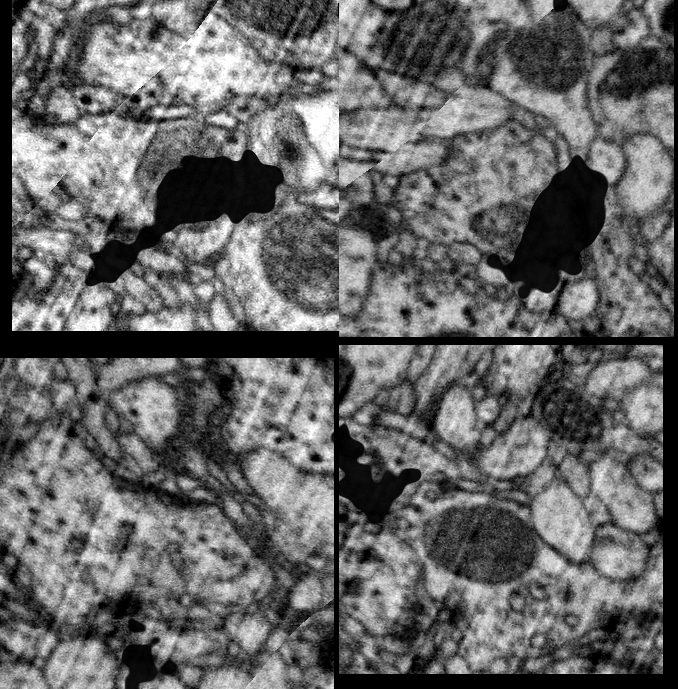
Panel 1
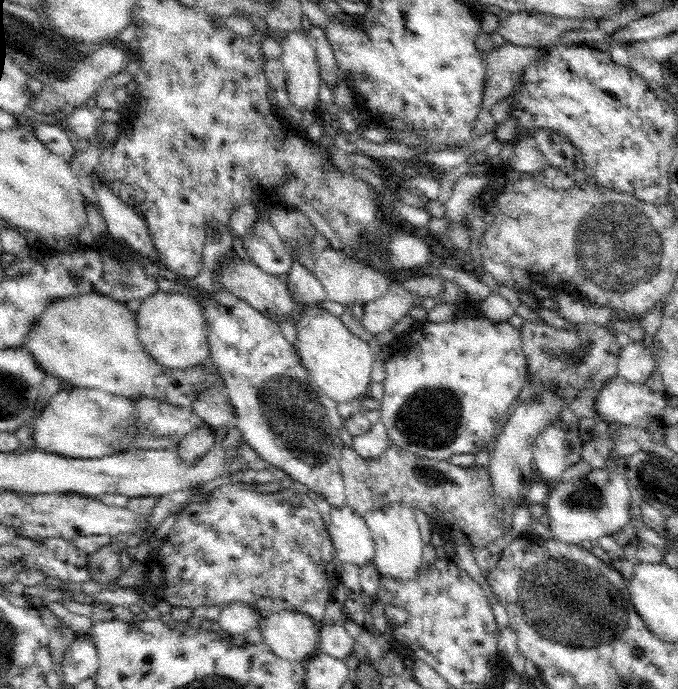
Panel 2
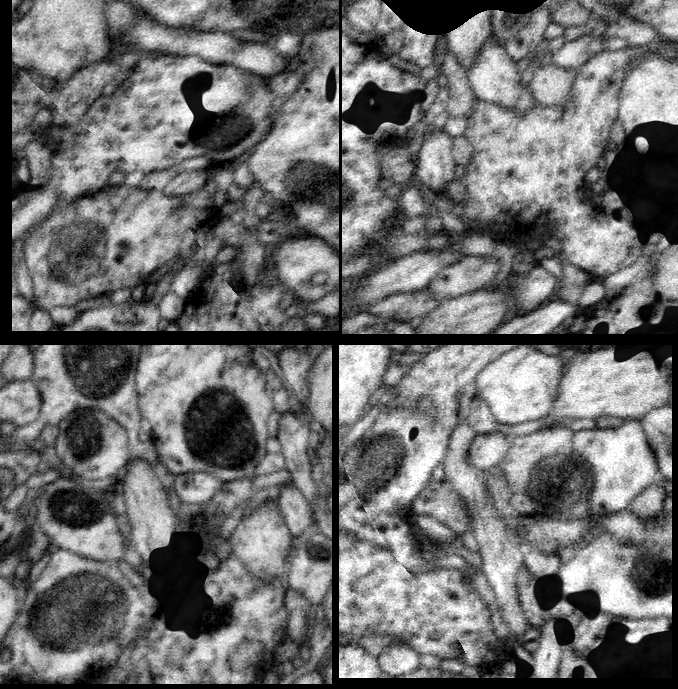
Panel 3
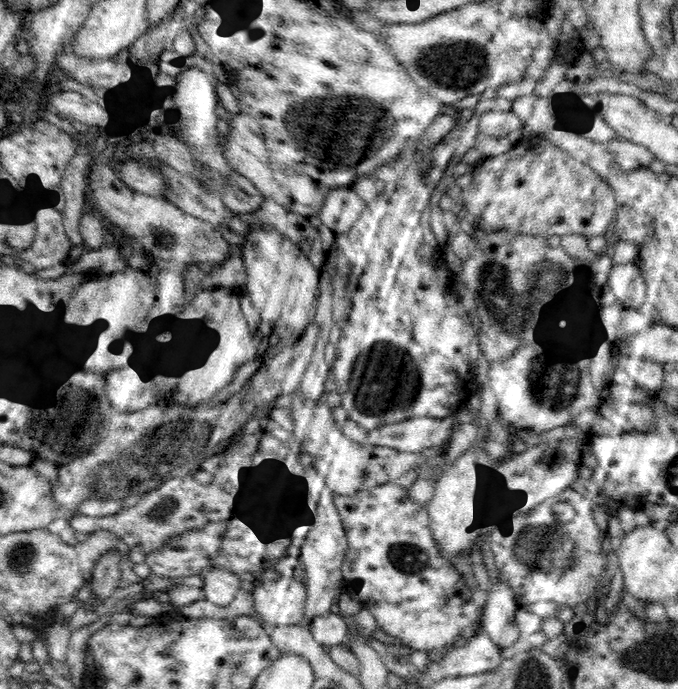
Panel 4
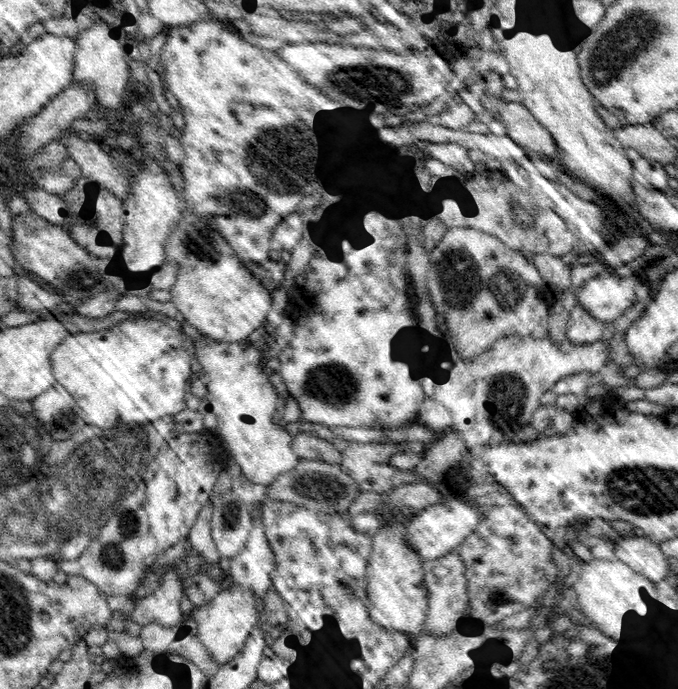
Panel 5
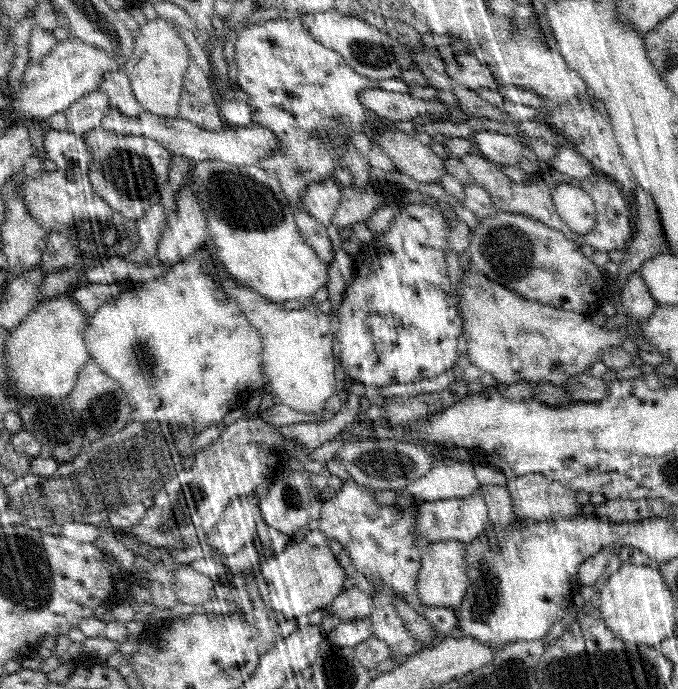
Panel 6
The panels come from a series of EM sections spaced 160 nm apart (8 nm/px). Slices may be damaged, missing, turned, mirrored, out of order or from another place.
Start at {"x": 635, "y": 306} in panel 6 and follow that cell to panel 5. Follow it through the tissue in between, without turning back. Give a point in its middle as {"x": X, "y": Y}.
{"x": 580, "y": 328}

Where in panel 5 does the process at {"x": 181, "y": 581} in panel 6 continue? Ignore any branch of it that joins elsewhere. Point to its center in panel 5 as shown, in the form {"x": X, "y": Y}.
{"x": 154, "y": 638}

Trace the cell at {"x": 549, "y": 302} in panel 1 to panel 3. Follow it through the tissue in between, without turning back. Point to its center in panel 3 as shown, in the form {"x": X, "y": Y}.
{"x": 351, "y": 672}

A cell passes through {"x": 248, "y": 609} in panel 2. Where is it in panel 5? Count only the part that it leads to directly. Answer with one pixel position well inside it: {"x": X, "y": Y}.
{"x": 165, "y": 605}

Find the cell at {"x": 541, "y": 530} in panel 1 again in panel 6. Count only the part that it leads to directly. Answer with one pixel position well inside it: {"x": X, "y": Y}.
{"x": 636, "y": 602}

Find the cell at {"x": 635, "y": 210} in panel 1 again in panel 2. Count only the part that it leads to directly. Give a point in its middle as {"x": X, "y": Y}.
{"x": 398, "y": 543}

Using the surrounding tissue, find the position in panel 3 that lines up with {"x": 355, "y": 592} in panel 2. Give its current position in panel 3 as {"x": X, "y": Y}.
{"x": 299, "y": 634}

